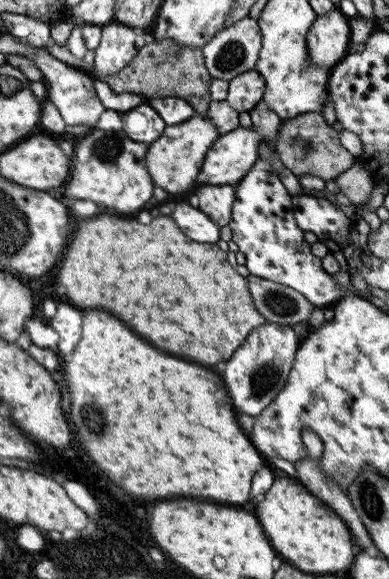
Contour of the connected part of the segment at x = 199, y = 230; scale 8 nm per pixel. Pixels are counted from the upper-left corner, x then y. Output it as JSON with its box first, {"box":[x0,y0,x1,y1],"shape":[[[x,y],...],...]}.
{"box":[172,203,220,244],"shape":[[[188,203],[176,205],[172,217],[178,223],[178,227],[184,231],[184,235],[188,235],[198,243],[216,244],[220,240],[219,225],[216,225],[206,213],[196,207],[190,207]]]}

